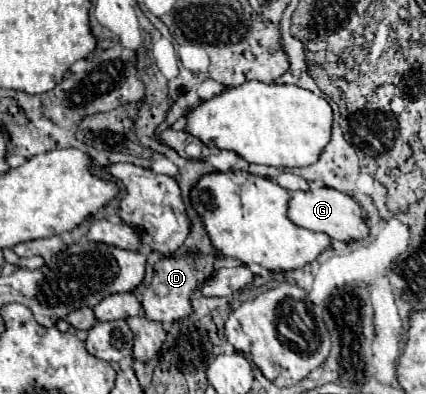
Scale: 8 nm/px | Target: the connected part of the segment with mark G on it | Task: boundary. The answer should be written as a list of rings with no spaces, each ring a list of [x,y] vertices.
[[[312,187],[308,191],[290,191],[288,199],[288,219],[302,229],[326,233],[332,239],[348,241],[348,239],[362,239],[368,235],[368,227],[362,217],[360,205],[346,193],[328,187]]]

